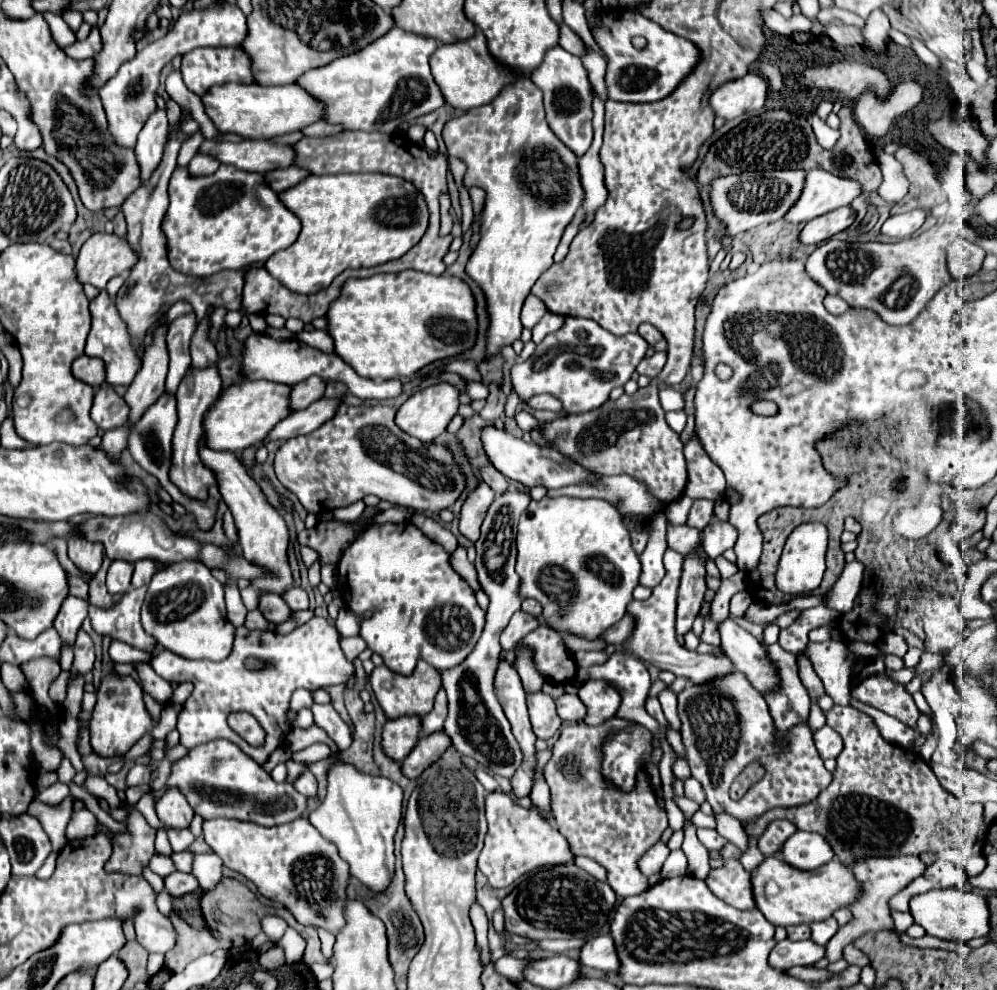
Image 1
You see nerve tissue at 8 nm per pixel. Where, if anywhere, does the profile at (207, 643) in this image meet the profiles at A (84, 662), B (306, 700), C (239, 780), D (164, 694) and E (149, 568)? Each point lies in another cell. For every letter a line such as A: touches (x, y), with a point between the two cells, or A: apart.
A: apart
B: apart
C: apart
D: apart
E: touches (154, 575)

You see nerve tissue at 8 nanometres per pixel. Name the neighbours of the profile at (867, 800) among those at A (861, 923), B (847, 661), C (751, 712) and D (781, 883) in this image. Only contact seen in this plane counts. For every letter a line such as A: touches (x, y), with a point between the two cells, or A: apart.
A: touches (885, 855)
B: touches (842, 705)
C: touches (806, 803)
D: touches (842, 861)

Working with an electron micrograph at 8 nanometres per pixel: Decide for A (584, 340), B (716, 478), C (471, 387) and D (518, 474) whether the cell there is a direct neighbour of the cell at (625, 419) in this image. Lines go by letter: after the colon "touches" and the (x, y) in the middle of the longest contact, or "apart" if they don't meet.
A: touches (589, 410)
B: touches (685, 467)
C: apart
D: touches (577, 461)

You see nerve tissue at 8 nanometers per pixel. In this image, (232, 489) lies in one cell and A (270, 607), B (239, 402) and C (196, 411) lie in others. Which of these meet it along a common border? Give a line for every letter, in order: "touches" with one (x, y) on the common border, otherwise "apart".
A: touches (262, 592)
B: touches (218, 449)
C: touches (203, 464)

